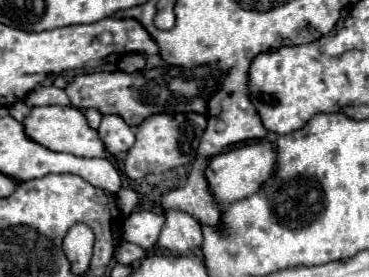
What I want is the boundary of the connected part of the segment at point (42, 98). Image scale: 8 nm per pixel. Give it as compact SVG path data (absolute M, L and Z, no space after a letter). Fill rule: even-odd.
M38 86L34 88L26 100L24 100L28 106L50 106L50 104L62 104L62 106L68 106L70 104L70 98L66 96L64 90L56 88L56 86Z

